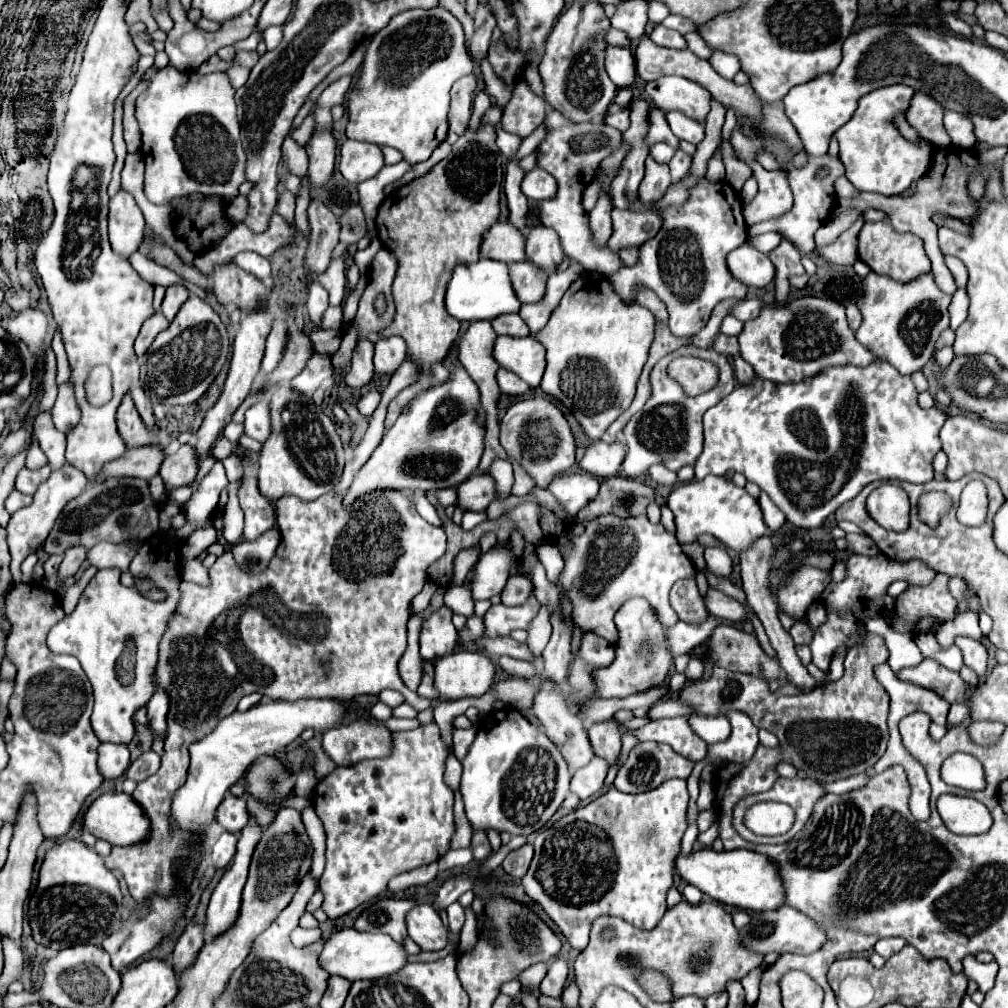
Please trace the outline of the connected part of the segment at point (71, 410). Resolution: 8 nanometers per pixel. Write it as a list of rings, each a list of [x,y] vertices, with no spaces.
[[[72,382],[60,384],[58,398],[52,408],[52,420],[54,420],[54,426],[64,434],[68,434],[68,430],[72,430],[72,426],[80,422],[80,406],[76,402]]]

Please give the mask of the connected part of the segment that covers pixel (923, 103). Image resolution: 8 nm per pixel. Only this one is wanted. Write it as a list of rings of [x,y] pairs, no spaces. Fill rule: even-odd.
[[[914,92],[910,108],[906,110],[906,120],[918,128],[920,136],[932,142],[936,148],[946,148],[950,144],[950,138],[942,124],[944,108],[940,108],[940,102],[930,98],[928,94]]]

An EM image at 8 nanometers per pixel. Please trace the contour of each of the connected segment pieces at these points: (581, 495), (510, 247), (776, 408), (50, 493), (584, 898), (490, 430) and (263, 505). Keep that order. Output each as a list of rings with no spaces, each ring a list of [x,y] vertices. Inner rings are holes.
[[[586,472],[562,474],[552,480],[548,490],[558,498],[558,502],[568,510],[568,522],[574,522],[574,514],[584,508],[600,490],[600,480]]]
[[[498,222],[484,234],[480,254],[484,258],[508,262],[508,264],[510,262],[524,262],[526,260],[524,242],[526,242],[526,236],[520,234],[516,230],[516,226],[512,226],[510,222],[506,222],[506,224]]]
[[[876,360],[866,368],[832,366],[794,384],[774,384],[764,378],[754,378],[746,386],[736,386],[730,396],[704,414],[706,440],[704,452],[694,464],[696,480],[706,478],[708,474],[724,476],[730,468],[734,468],[734,472],[756,482],[760,490],[774,500],[774,504],[786,514],[792,528],[808,530],[820,526],[836,508],[852,500],[870,482],[906,480],[912,484],[924,484],[932,480],[932,460],[942,448],[938,432],[946,418],[948,414],[940,408],[922,410],[916,402],[912,378],[900,376],[900,372],[884,360]],[[794,414],[796,426],[806,426],[806,444],[792,430]],[[782,462],[788,464],[784,472],[778,468]]]
[[[64,464],[60,470],[52,472],[50,478],[38,488],[38,492],[34,494],[34,502],[30,506],[20,508],[18,512],[14,512],[10,516],[10,522],[8,522],[6,530],[8,530],[8,548],[10,548],[10,556],[12,556],[12,560],[10,560],[10,572],[12,572],[14,578],[22,578],[20,564],[24,562],[24,558],[28,554],[32,554],[32,552],[38,552],[44,546],[44,542],[46,542],[46,538],[48,538],[48,534],[50,534],[56,518],[60,516],[62,508],[72,498],[76,498],[86,488],[86,484],[88,484],[88,478],[80,470],[76,470],[70,464]]]
[[[666,780],[658,788],[636,796],[610,788],[600,798],[570,812],[536,836],[536,854],[528,874],[522,878],[522,884],[530,900],[544,908],[544,912],[560,928],[574,950],[582,952],[588,946],[592,922],[600,916],[618,916],[628,924],[644,930],[660,922],[668,910],[666,894],[674,884],[674,864],[676,856],[680,854],[680,840],[688,828],[688,800],[690,794],[686,780]]]
[[[480,320],[480,322],[472,322],[466,330],[466,334],[462,336],[462,342],[460,342],[460,362],[462,366],[466,368],[466,372],[470,374],[470,378],[478,384],[480,388],[480,400],[482,400],[482,408],[486,412],[486,450],[484,450],[484,456],[482,456],[482,462],[478,466],[478,470],[488,470],[490,464],[492,464],[492,458],[508,458],[504,448],[500,446],[498,442],[498,436],[500,436],[500,426],[498,426],[498,420],[496,420],[496,402],[498,402],[498,396],[500,396],[500,388],[498,388],[498,382],[496,382],[496,370],[500,370],[500,364],[496,362],[496,358],[492,358],[492,342],[496,342],[496,332],[492,330],[490,322],[488,320]]]
[[[236,448],[234,456],[252,460],[252,468],[248,468],[240,480],[242,486],[240,486],[238,496],[240,496],[240,506],[244,510],[244,522],[246,522],[242,538],[256,540],[260,534],[264,534],[266,530],[270,530],[274,526],[274,522],[276,522],[274,504],[258,492],[258,482],[256,482],[258,454],[250,452],[246,448]]]

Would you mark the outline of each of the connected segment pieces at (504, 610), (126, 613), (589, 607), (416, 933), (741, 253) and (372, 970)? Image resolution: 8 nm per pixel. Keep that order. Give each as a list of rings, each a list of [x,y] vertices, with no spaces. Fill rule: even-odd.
[[[534,594],[532,598],[528,598],[528,602],[524,602],[524,606],[516,606],[516,608],[508,608],[504,604],[492,606],[484,616],[486,622],[484,636],[496,638],[496,636],[508,636],[512,630],[528,630],[538,610],[540,610],[540,602],[536,600]]]
[[[216,462],[210,474],[202,480],[200,488],[184,504],[188,524],[176,530],[174,538],[156,538],[140,542],[136,558],[130,562],[130,574],[150,578],[156,588],[166,592],[164,602],[154,602],[142,596],[136,588],[122,586],[122,570],[98,570],[84,588],[76,610],[62,618],[48,634],[48,648],[56,654],[76,656],[82,670],[94,688],[94,712],[92,728],[100,742],[130,744],[134,736],[132,714],[138,706],[146,706],[150,696],[156,692],[152,674],[158,662],[158,642],[166,630],[170,616],[176,612],[180,600],[180,570],[178,570],[178,538],[188,538],[196,528],[202,528],[204,520],[212,518],[222,488],[228,478],[222,462]]]
[[[614,514],[598,516],[590,520],[584,534],[572,542],[572,550],[560,550],[560,554],[564,570],[558,584],[572,602],[576,626],[580,626],[582,632],[594,632],[612,644],[616,644],[618,638],[614,614],[628,598],[646,598],[658,620],[670,628],[678,622],[678,616],[672,614],[672,606],[668,602],[672,584],[680,578],[696,578],[698,574],[696,566],[682,552],[676,536],[666,532],[662,524],[650,524],[646,516],[626,520]]]
[[[418,904],[408,912],[408,936],[426,952],[438,952],[448,944],[448,930],[430,904]]]
[[[748,242],[728,254],[728,268],[740,282],[754,288],[764,288],[774,280],[776,274],[776,268],[770,258],[758,252]]]
[[[346,928],[340,930],[336,934],[332,934],[326,944],[324,950],[320,954],[320,966],[336,976],[342,976],[350,982],[354,980],[364,980],[364,978],[382,978],[388,974],[396,974],[398,970],[404,968],[406,964],[406,950],[400,942],[388,938],[386,934],[372,934],[372,932],[358,932],[354,928]]]

